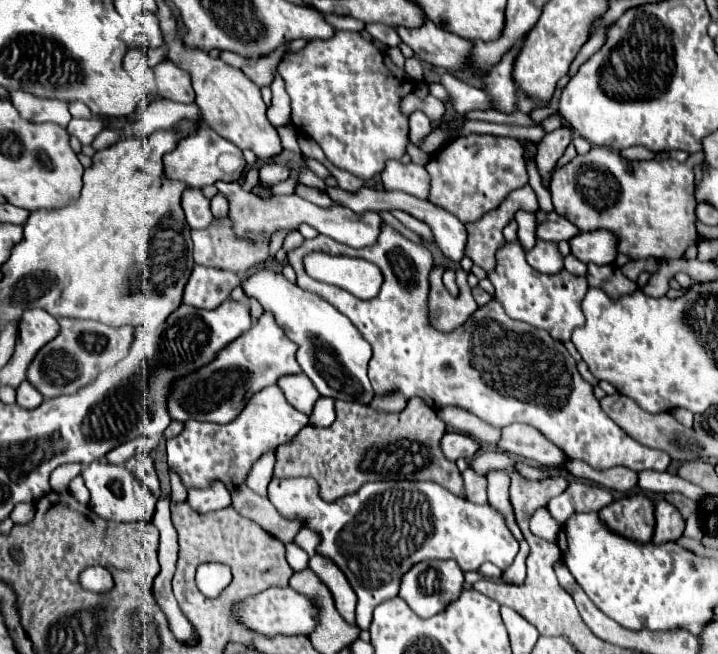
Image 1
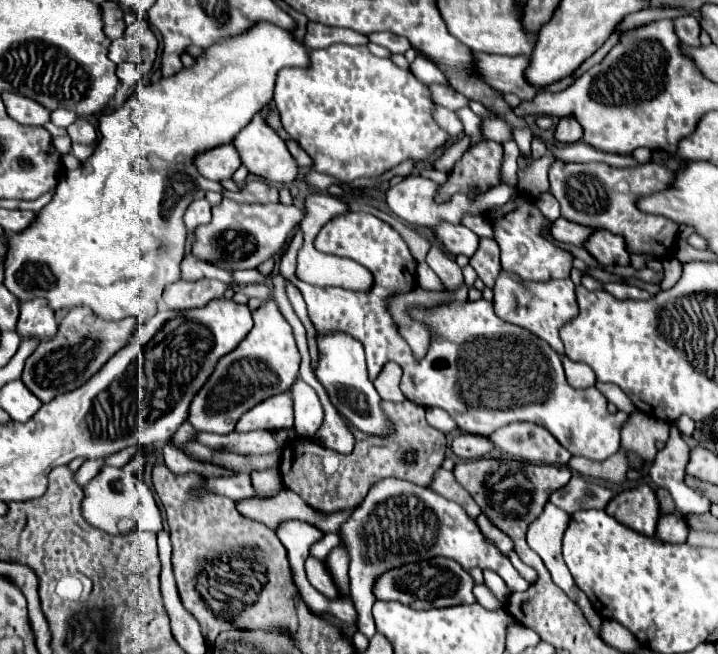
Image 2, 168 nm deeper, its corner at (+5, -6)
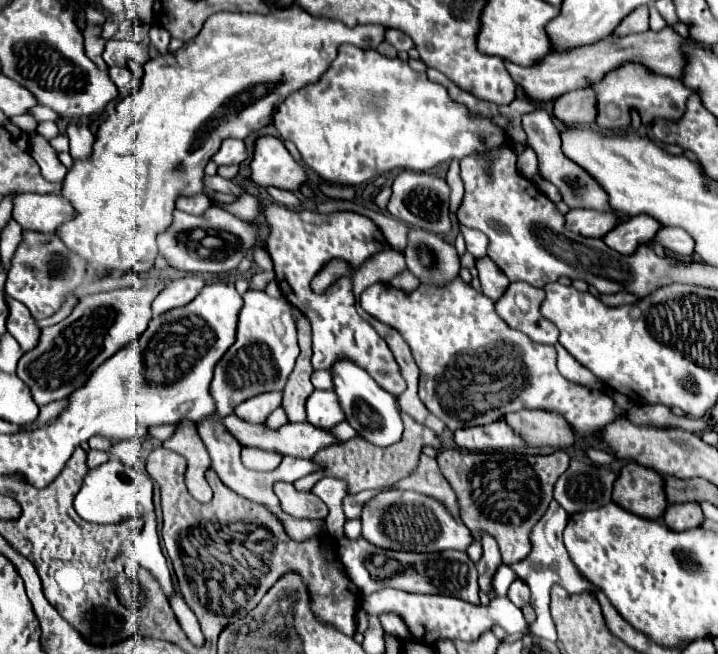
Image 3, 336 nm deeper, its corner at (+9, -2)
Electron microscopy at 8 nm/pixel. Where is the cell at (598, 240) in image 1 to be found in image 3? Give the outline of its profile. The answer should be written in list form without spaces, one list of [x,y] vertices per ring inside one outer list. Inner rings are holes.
[[[638,215],[622,225],[616,225],[610,233],[606,233],[602,241],[606,241],[606,245],[614,251],[630,255],[638,249],[638,245],[648,243],[658,229],[660,223],[656,219],[652,219],[650,215]]]

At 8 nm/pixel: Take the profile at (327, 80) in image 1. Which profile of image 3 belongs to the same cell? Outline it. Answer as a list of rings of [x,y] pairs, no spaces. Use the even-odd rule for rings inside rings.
[[[340,45],[338,57],[316,83],[288,95],[274,115],[274,125],[282,139],[288,139],[298,147],[302,161],[312,171],[326,181],[344,185],[358,185],[392,169],[428,171],[448,159],[462,159],[508,143],[500,127],[492,125],[488,117],[470,117],[470,111],[464,105],[454,103],[448,97],[446,87],[432,83],[426,73],[414,73],[410,65],[398,57],[386,59],[376,49],[354,45]]]

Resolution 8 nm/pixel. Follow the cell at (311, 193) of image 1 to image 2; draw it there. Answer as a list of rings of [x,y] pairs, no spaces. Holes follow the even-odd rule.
[[[246,181],[240,191],[222,191],[222,195],[240,203],[278,203],[278,189],[264,181]]]

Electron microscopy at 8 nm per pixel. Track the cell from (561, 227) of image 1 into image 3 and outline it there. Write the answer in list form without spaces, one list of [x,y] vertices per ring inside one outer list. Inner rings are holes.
[[[572,209],[564,217],[566,217],[566,229],[582,237],[604,237],[610,229],[616,227],[616,217],[612,213]]]

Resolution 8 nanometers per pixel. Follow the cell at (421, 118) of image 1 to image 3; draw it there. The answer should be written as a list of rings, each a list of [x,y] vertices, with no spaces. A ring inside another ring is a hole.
[[[242,195],[236,203],[232,205],[220,205],[222,209],[242,217],[242,219],[254,219],[262,213],[262,199],[254,197],[254,195]]]

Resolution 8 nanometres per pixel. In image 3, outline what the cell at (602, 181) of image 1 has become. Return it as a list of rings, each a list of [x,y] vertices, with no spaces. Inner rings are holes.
[[[534,109],[532,113],[522,115],[522,125],[524,131],[528,135],[528,145],[536,151],[538,155],[538,163],[540,163],[540,175],[544,179],[548,179],[552,185],[558,187],[562,201],[570,207],[570,209],[594,209],[594,211],[606,211],[606,213],[614,213],[620,221],[628,221],[630,215],[628,213],[618,213],[616,209],[610,209],[610,201],[606,197],[606,191],[602,189],[602,185],[598,185],[598,181],[594,181],[594,177],[590,177],[590,173],[584,173],[584,169],[580,165],[574,165],[564,153],[562,153],[562,141],[560,141],[560,129],[556,127],[552,115],[544,109]]]

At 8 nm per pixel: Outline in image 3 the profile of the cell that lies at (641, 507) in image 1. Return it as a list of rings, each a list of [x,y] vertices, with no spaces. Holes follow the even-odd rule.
[[[628,463],[614,483],[612,503],[644,519],[660,519],[668,507],[662,475],[638,463]]]

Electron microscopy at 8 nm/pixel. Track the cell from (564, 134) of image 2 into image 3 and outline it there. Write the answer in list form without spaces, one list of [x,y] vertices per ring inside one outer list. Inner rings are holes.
[[[578,89],[564,93],[554,101],[554,117],[566,127],[592,125],[596,117],[596,97],[592,89]]]

